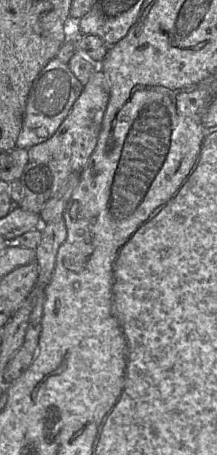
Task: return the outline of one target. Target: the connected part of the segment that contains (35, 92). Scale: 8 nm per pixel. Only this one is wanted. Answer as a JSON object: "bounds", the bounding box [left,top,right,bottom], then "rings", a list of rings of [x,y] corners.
{"bounds":[16,57,83,149],"rings":[[[57,57],[50,60],[34,80],[28,94],[23,125],[16,142],[16,147],[29,149],[52,137],[69,114],[82,90],[83,85],[67,64],[60,61]]]}

